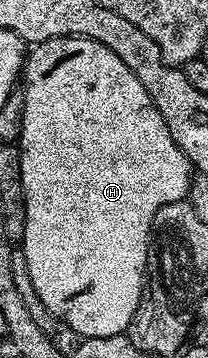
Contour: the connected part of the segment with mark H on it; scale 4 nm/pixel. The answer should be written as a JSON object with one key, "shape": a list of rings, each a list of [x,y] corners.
{"shape":[[[57,36],[33,45],[26,57],[24,69],[24,126],[22,134],[16,143],[22,151],[20,154],[20,178],[24,186],[24,234],[20,248],[28,262],[32,285],[35,286],[40,301],[51,311],[51,314],[72,331],[79,332],[79,337],[104,338],[105,336],[121,336],[134,323],[134,316],[138,306],[144,299],[144,285],[148,280],[148,265],[150,263],[150,245],[152,243],[152,229],[156,210],[168,206],[177,200],[186,200],[192,179],[192,165],[190,159],[176,146],[160,110],[152,102],[148,90],[120,62],[108,46],[87,36]]]}

